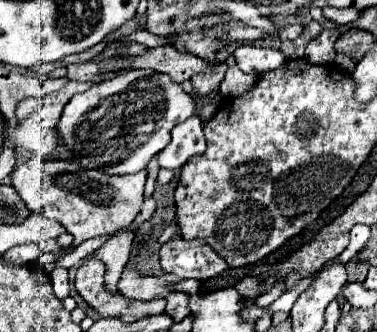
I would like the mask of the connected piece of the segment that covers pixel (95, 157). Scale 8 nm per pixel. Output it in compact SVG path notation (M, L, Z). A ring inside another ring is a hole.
M139 69L139 71L117 73L113 79L101 81L89 87L87 91L73 95L73 99L63 109L57 129L65 147L75 153L75 161L79 161L83 167L103 169L109 175L125 175L145 169L149 159L169 145L171 129L193 115L195 115L195 99L189 93L185 93L179 83L175 83L165 73Z

